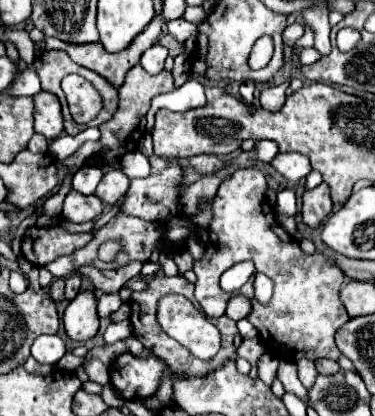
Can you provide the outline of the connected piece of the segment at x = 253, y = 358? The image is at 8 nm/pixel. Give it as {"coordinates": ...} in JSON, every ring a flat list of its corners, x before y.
{"coordinates":[[250,338,250,340,242,340,242,344,240,344,240,348,238,348,238,356,242,356,242,358,246,358,250,364,252,364,252,370,250,370,250,374,252,374,252,378,258,378,258,358,262,356,266,352,266,348,264,348,264,344,260,342,260,338]]}

